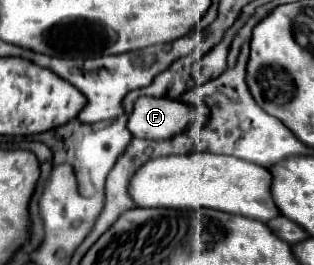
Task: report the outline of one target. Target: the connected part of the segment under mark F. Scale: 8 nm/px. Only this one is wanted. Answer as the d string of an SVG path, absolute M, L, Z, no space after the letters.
M139 97L129 115L129 131L139 139L171 139L189 125L203 129L209 123L207 105L195 107L167 97Z

